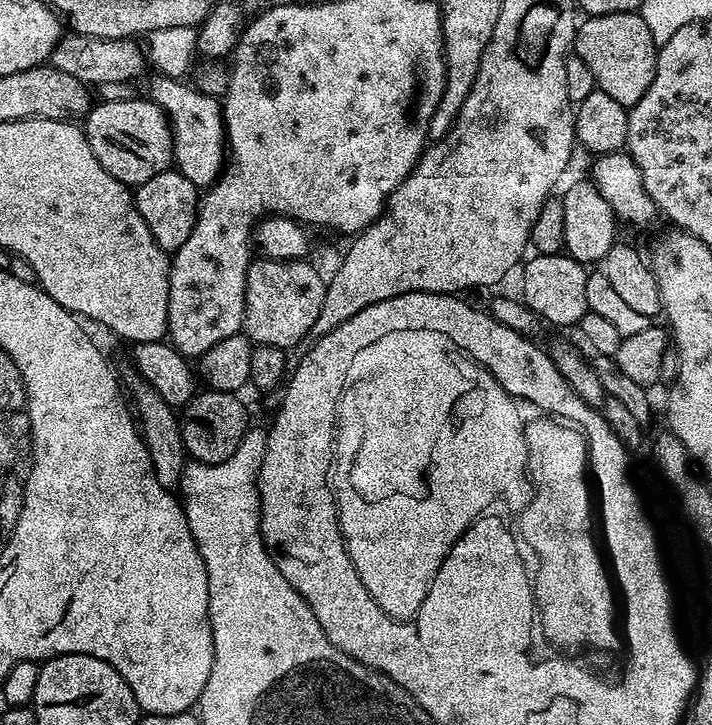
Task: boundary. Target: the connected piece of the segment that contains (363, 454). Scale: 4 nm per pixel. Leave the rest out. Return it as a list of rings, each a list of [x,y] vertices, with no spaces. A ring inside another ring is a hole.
[[[394,330],[394,334],[386,334],[373,344],[367,344],[358,354],[354,354],[354,362],[350,362],[348,377],[344,389],[340,392],[340,403],[336,405],[336,438],[334,441],[334,495],[336,497],[336,517],[340,520],[340,533],[344,535],[344,546],[347,548],[354,566],[358,570],[358,578],[362,578],[362,586],[378,602],[380,609],[389,614],[408,612],[415,614],[422,606],[442,562],[446,558],[450,545],[458,542],[468,527],[485,515],[496,504],[496,484],[508,484],[512,476],[523,473],[528,467],[528,450],[521,439],[521,432],[516,418],[516,407],[509,403],[503,391],[497,387],[494,377],[483,365],[477,363],[457,347],[456,342],[445,338],[444,344],[436,344],[436,340],[420,340],[420,330]],[[460,360],[464,360],[464,392],[456,388],[456,368],[460,368]]]

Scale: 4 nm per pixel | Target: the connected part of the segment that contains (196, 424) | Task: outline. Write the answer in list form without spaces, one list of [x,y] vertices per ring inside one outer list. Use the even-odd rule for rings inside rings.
[[[200,390],[179,413],[180,433],[185,453],[198,464],[221,464],[238,450],[242,438],[248,432],[250,421],[239,395],[231,392]]]

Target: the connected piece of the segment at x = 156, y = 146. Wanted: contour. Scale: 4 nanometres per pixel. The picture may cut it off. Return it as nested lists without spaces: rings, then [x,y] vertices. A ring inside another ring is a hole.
[[[137,96],[99,101],[88,110],[82,127],[102,168],[129,188],[135,188],[156,174],[167,171],[173,163],[174,133],[171,124],[150,98]]]

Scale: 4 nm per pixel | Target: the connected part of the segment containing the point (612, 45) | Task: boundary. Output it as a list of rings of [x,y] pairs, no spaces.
[[[635,11],[583,19],[577,27],[573,51],[593,71],[597,89],[629,108],[636,105],[650,88],[657,69],[659,47],[647,29],[646,20]]]

